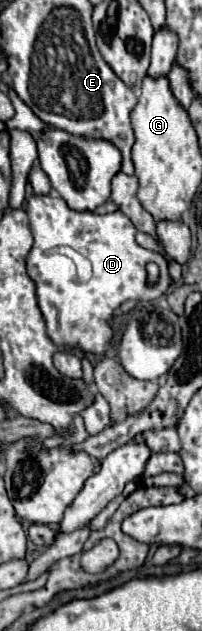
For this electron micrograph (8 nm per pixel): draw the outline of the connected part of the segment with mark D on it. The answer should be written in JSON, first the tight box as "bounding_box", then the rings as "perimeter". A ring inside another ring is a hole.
{"bounding_box":[26,196,172,356],"perimeter":[[[32,196],[26,202],[26,212],[34,236],[34,246],[26,258],[28,276],[36,284],[36,300],[46,322],[46,334],[56,348],[80,350],[82,354],[96,356],[104,354],[114,336],[110,318],[118,306],[128,300],[156,300],[170,288],[172,278],[166,258],[160,252],[156,254],[136,244],[136,228],[120,210],[100,216],[76,212],[68,208],[62,198]],[[62,246],[70,246],[90,260],[92,276],[88,280],[78,276],[72,260],[56,254]],[[146,262],[156,262],[160,266],[160,280],[154,286],[146,286]]]}

